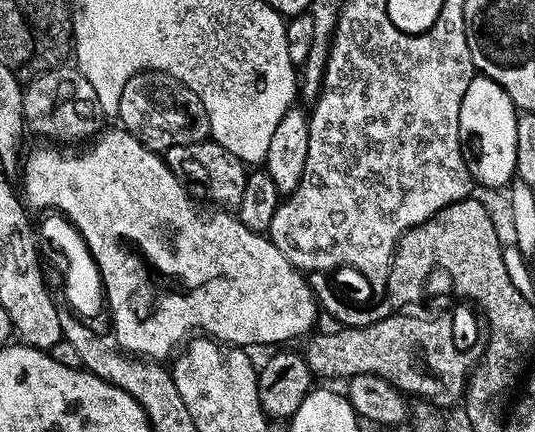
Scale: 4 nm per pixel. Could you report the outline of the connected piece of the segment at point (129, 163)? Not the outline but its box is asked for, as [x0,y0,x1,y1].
[24,130,319,362]

